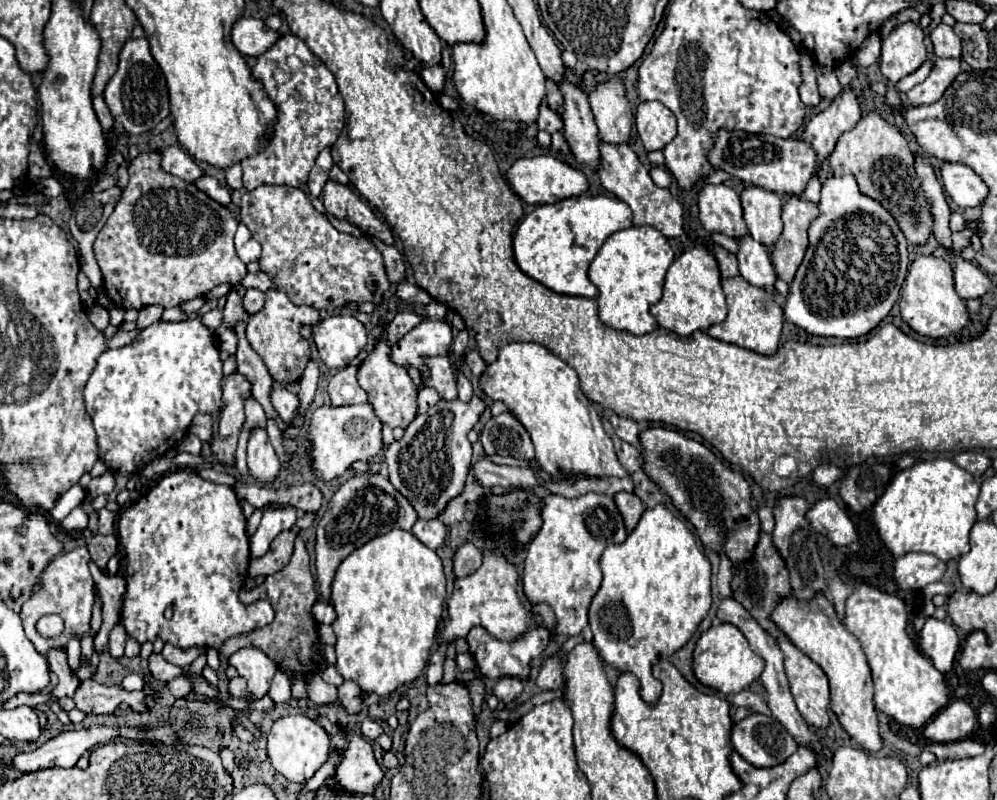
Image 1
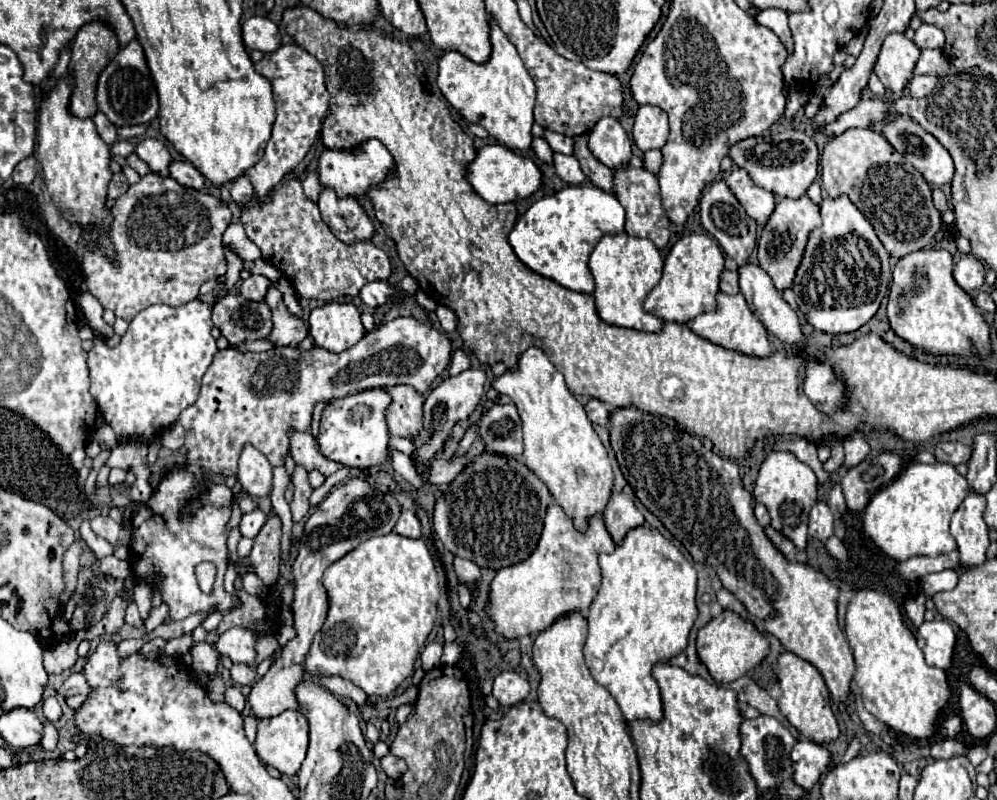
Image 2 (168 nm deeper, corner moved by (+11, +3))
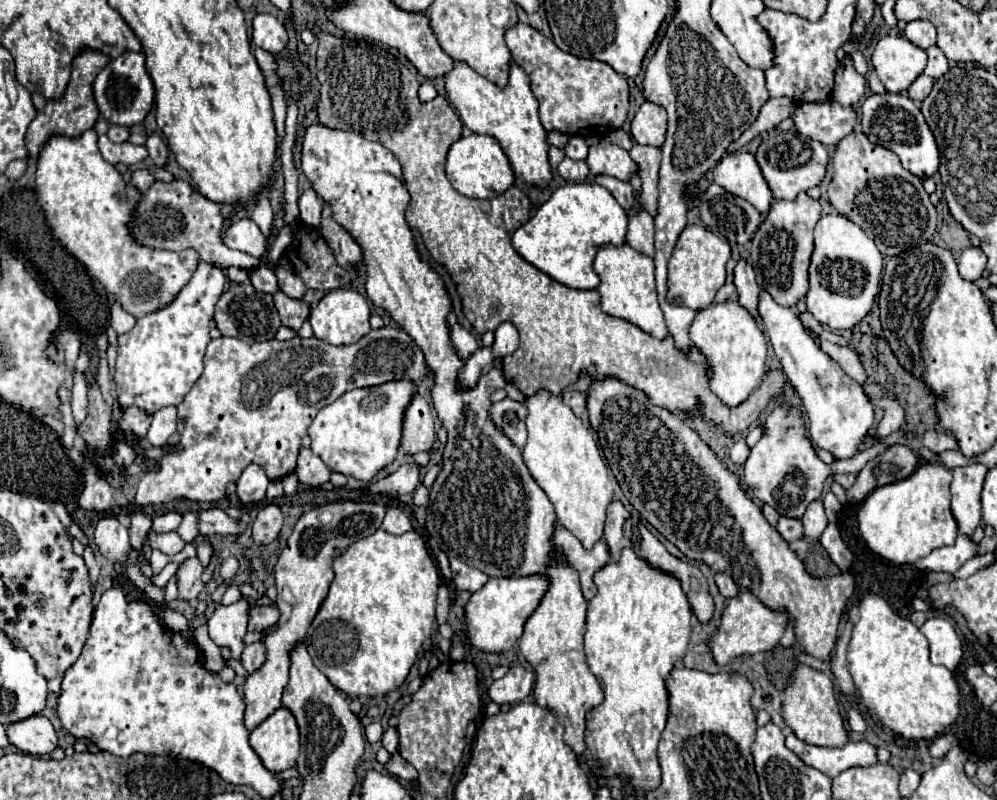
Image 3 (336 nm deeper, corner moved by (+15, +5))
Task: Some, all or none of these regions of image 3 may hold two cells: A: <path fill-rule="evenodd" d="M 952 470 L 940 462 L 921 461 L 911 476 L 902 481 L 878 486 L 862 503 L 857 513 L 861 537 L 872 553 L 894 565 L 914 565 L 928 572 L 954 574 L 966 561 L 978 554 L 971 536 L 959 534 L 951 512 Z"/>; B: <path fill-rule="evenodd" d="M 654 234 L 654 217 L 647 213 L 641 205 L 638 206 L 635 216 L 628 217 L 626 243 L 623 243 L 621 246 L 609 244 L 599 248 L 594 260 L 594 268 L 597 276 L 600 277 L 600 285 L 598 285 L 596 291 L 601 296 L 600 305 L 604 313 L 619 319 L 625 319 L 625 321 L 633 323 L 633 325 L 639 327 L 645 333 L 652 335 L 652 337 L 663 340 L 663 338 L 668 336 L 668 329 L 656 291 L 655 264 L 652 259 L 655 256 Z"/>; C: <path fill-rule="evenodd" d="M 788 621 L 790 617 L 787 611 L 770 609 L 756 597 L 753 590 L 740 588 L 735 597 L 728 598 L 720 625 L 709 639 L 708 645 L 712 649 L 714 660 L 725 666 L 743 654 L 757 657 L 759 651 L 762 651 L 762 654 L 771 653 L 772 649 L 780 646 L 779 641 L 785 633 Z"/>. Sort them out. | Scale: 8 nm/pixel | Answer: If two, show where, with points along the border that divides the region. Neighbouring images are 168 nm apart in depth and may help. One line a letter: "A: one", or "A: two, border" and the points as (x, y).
A: two, border (960, 534), (952, 544), (938, 546), (912, 564)
B: two, border (626, 242), (638, 252), (642, 252), (651, 258)
C: one

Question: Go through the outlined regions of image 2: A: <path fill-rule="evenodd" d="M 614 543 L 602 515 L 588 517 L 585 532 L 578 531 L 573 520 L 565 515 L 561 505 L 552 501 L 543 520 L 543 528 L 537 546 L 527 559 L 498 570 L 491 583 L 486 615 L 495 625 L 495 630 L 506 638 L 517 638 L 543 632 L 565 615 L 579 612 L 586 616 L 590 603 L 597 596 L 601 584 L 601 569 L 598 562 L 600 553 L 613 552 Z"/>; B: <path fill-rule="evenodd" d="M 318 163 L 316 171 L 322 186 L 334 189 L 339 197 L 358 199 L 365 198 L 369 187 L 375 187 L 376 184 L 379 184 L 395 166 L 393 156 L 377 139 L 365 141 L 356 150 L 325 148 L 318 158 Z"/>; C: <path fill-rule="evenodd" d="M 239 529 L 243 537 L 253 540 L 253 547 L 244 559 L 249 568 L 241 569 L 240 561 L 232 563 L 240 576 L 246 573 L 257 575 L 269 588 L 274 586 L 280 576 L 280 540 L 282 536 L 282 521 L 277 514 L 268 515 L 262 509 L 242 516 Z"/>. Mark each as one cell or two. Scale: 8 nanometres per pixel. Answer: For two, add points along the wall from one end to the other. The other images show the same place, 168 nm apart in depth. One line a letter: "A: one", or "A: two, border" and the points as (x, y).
A: one
B: one
C: two, border (269, 515), (264, 525), (251, 539)

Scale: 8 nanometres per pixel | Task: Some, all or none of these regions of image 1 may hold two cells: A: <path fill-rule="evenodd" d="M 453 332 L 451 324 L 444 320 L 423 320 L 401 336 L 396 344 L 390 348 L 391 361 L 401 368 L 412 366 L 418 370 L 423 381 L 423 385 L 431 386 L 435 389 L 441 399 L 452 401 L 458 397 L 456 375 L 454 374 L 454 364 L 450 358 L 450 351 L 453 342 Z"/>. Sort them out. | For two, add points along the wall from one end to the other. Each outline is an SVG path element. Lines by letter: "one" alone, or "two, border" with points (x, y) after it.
A: two, border (449, 357), (427, 357), (424, 364), (428, 369), (428, 376), (422, 380)

